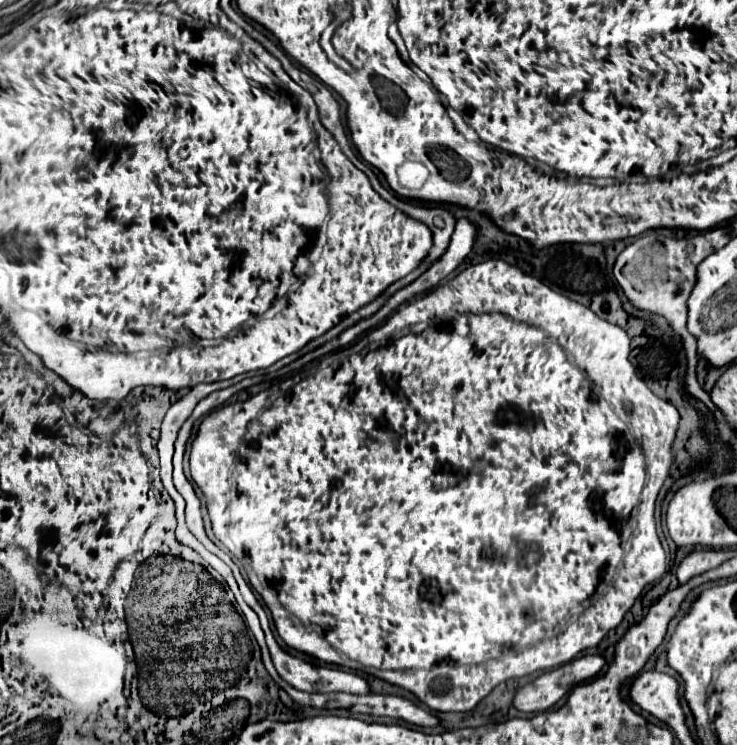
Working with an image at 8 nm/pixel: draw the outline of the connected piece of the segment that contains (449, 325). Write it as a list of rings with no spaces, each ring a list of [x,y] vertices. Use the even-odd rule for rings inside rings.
[[[482,261],[478,265],[472,265],[458,273],[452,281],[446,285],[438,287],[436,291],[424,295],[422,299],[408,303],[400,307],[386,325],[380,329],[374,329],[366,337],[362,337],[358,343],[344,347],[336,351],[334,355],[326,355],[324,359],[310,363],[306,369],[302,369],[298,375],[288,377],[270,389],[250,397],[248,401],[242,403],[232,403],[224,405],[216,411],[212,411],[200,425],[196,439],[192,441],[192,453],[190,453],[190,473],[194,483],[200,487],[204,499],[206,499],[206,509],[212,521],[212,531],[220,543],[224,543],[230,553],[240,561],[248,563],[244,567],[251,587],[258,592],[274,619],[274,625],[278,629],[278,635],[282,641],[294,649],[300,651],[308,657],[314,657],[324,663],[334,663],[342,667],[350,667],[356,671],[364,671],[365,674],[377,677],[392,685],[398,685],[418,697],[428,709],[438,711],[438,713],[450,713],[450,711],[472,711],[498,683],[504,683],[514,677],[524,677],[534,671],[550,671],[560,667],[562,663],[572,661],[580,651],[596,647],[610,629],[616,629],[624,615],[630,611],[634,605],[636,597],[642,593],[642,589],[654,581],[660,581],[662,575],[666,573],[666,553],[662,549],[662,543],[656,533],[656,519],[654,519],[654,505],[656,497],[668,477],[668,471],[674,463],[674,453],[672,445],[676,439],[678,423],[680,423],[680,413],[678,409],[656,397],[646,383],[636,375],[634,367],[628,361],[630,355],[630,339],[624,329],[618,325],[612,325],[604,319],[600,319],[596,313],[592,313],[590,308],[580,305],[560,293],[554,293],[550,287],[546,287],[542,281],[536,277],[524,273],[522,269],[506,263],[506,261]],[[558,339],[564,339],[564,349],[560,347]]]

